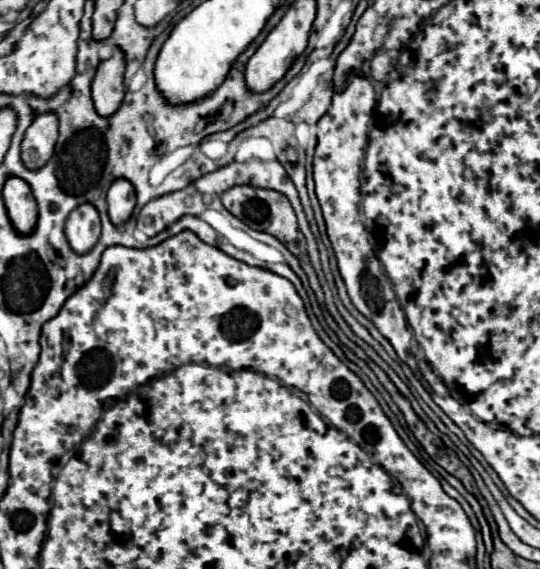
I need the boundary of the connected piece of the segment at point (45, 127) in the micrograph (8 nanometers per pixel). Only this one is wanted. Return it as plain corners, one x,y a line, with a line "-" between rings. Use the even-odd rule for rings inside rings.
52,111
40,113
24,133
22,161
28,169
40,169
54,153
58,139
58,117

